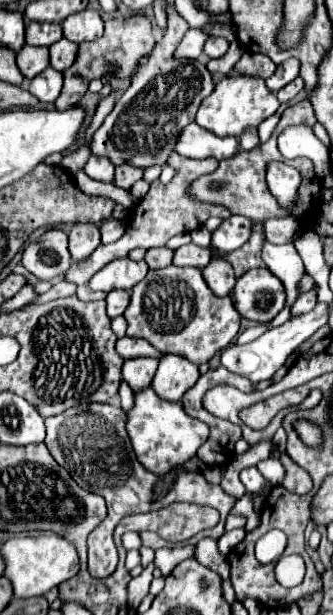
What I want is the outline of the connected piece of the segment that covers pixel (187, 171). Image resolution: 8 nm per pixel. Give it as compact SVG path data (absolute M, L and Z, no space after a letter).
M171 154L169 156L169 162L167 162L171 168L175 168L175 176L169 184L161 184L161 182L151 182L151 188L149 192L145 194L145 198L141 198L127 214L127 230L125 234L117 240L117 242L111 242L111 244L101 244L97 246L97 250L83 262L73 262L71 268L67 270L65 278L69 282L75 282L77 284L77 296L79 300L103 300L107 294L105 292L93 292L87 288L87 282L89 278L99 272L105 264L109 264L111 260L115 258L123 258L127 256L133 248L153 248L153 246L165 246L169 238L173 238L175 234L181 234L181 232L191 232L195 230L197 226L201 226L207 218L211 216L219 216L219 218L229 218L231 212L225 208L225 206L213 206L213 204L199 204L199 202L193 202L187 198L187 186L191 180L195 180L197 176L201 174L207 174L207 172L213 172L217 168L217 160L215 158L205 158L205 160L189 160L189 158L181 158L179 154Z

